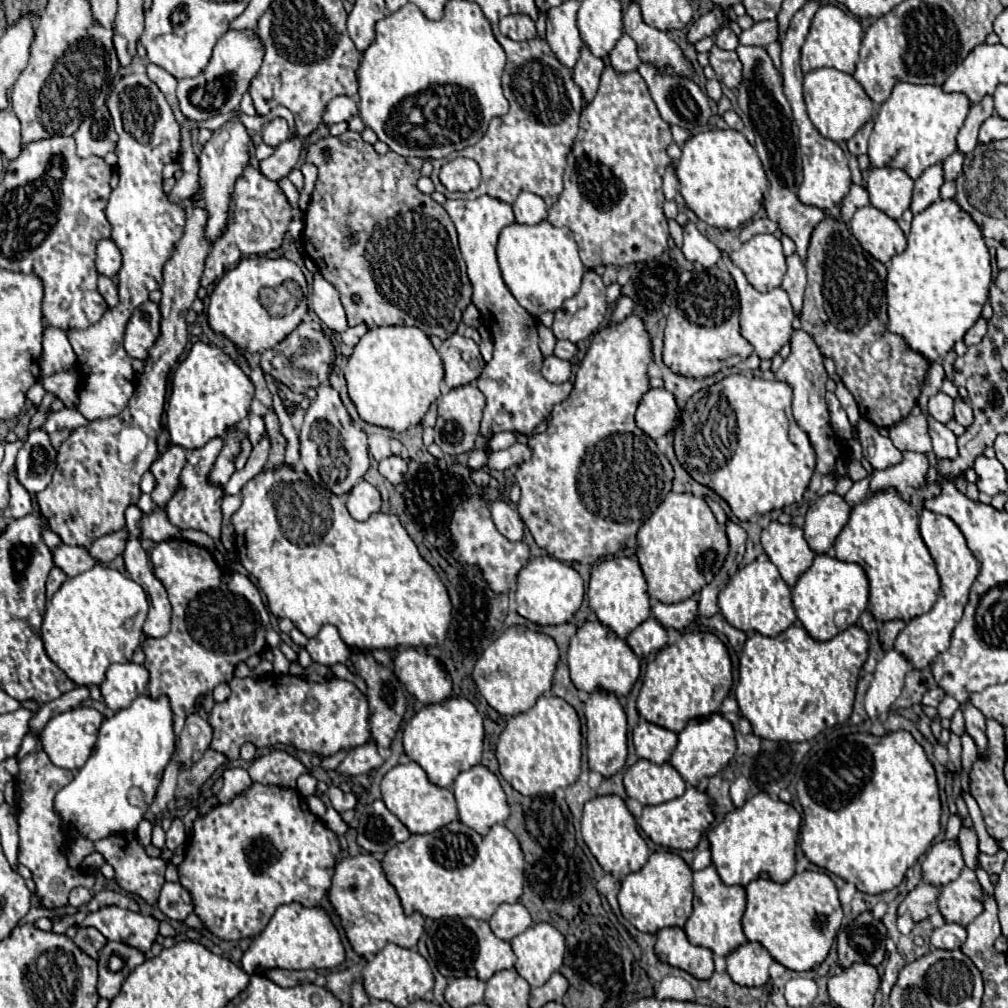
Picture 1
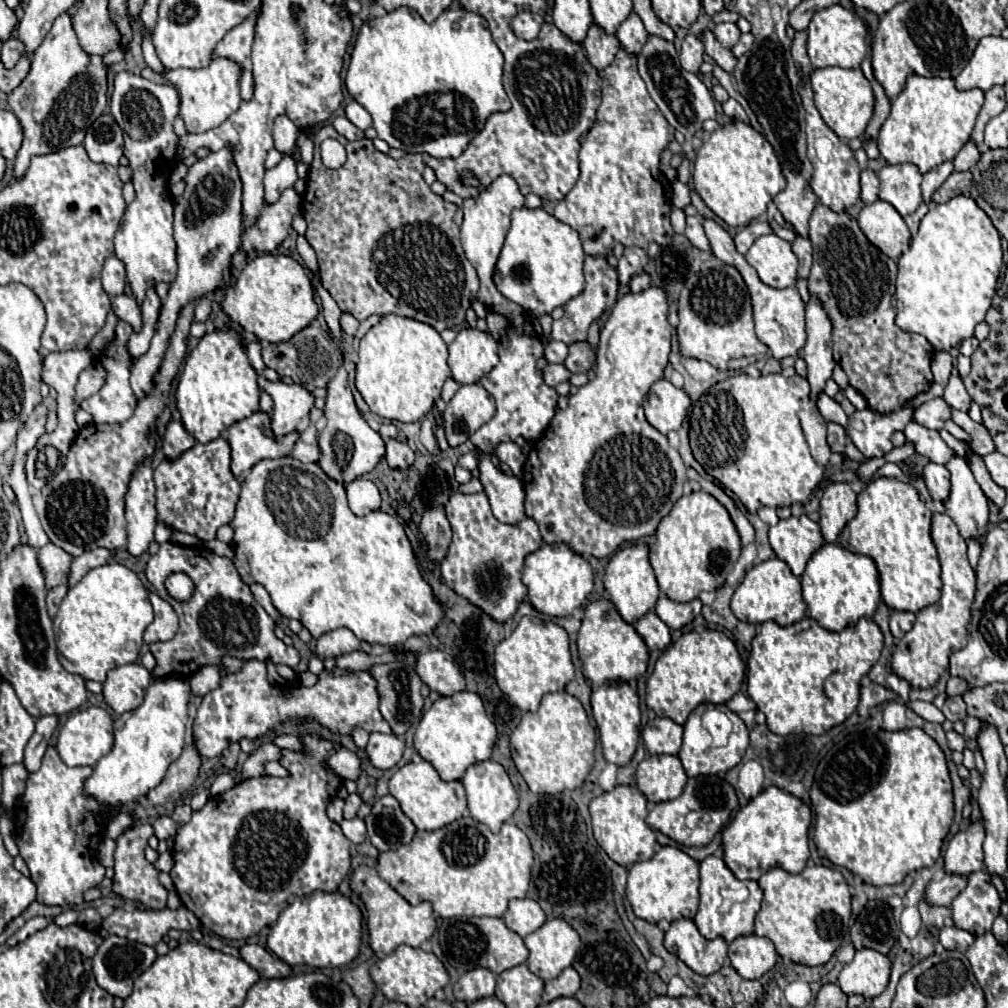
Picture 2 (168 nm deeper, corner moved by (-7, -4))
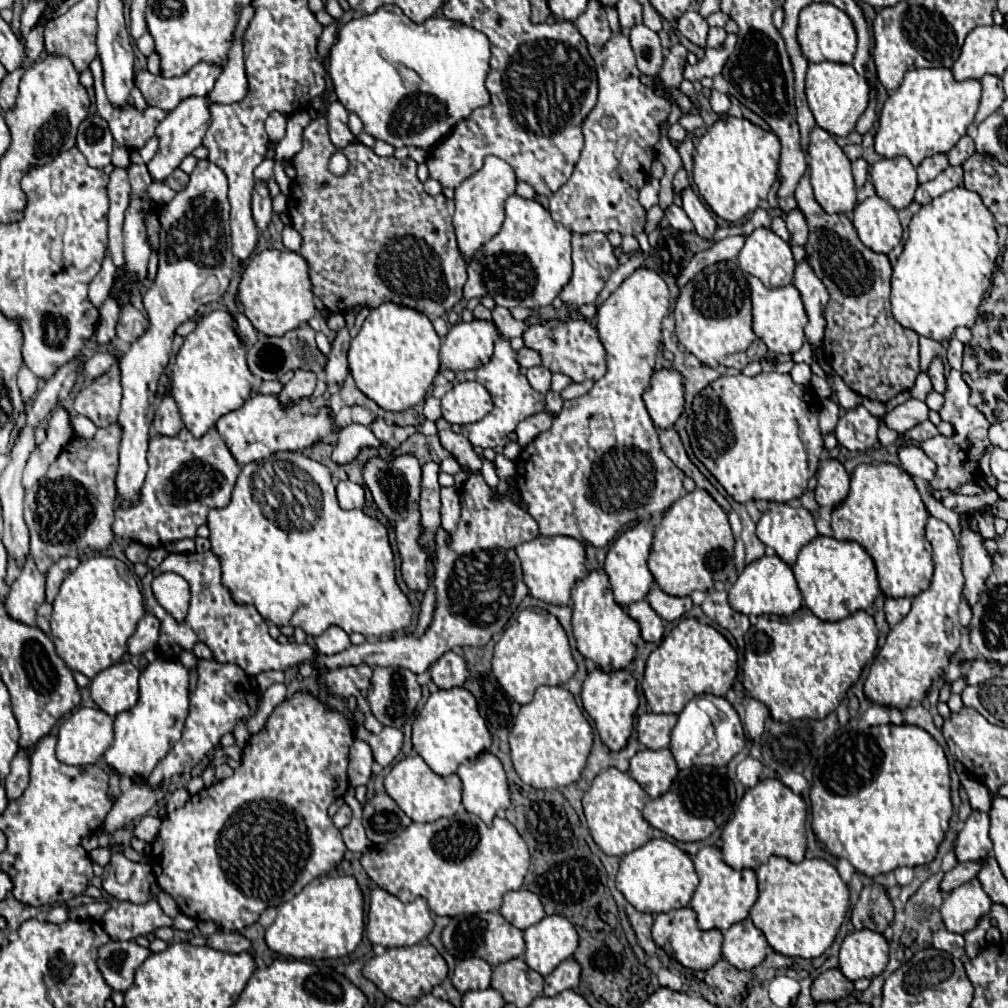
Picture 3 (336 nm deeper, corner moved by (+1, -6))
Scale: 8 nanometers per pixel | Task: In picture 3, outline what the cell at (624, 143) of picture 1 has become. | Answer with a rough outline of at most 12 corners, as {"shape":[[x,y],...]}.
{"shape":[[626,34],[592,50],[598,102],[570,180],[570,232],[638,236],[660,124]]}

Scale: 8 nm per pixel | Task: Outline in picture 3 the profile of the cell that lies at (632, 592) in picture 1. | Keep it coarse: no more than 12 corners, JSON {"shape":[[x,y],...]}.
{"shape":[[640,522],[608,550],[604,572],[620,606],[654,584],[652,528]]}

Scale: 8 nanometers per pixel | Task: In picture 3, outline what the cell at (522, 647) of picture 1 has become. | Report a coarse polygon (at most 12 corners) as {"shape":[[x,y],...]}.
{"shape":[[522,610],[494,646],[492,672],[528,704],[576,664],[560,622]]}

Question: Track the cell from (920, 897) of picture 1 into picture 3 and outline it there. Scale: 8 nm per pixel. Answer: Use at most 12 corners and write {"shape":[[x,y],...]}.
{"shape":[[966,862],[944,874],[940,890],[956,890],[978,874],[982,862]]}

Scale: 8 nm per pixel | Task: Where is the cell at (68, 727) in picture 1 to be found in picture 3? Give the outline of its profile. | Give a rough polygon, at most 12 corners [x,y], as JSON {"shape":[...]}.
{"shape":[[76,708],[58,730],[62,764],[98,764],[114,740],[112,718]]}

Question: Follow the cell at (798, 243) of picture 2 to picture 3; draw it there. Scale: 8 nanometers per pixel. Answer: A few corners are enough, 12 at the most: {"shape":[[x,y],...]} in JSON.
{"shape":[[794,210],[786,216],[790,246],[804,246],[808,226],[804,214]]}

